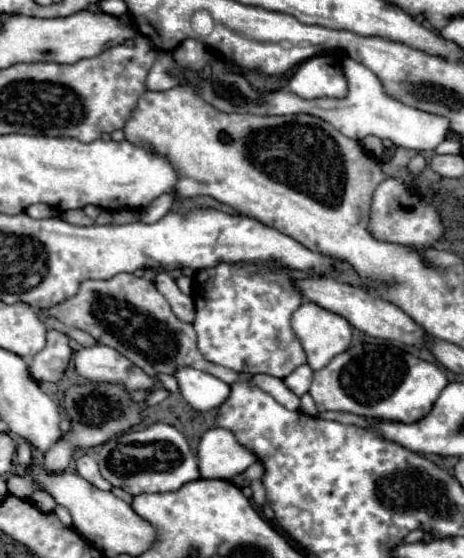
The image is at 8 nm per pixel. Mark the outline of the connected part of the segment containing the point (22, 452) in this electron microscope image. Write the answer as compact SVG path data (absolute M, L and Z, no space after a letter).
M22 441L20 445L18 445L18 463L22 465L22 467L28 467L30 465L30 461L32 461L32 447L30 447L30 443L28 441Z

